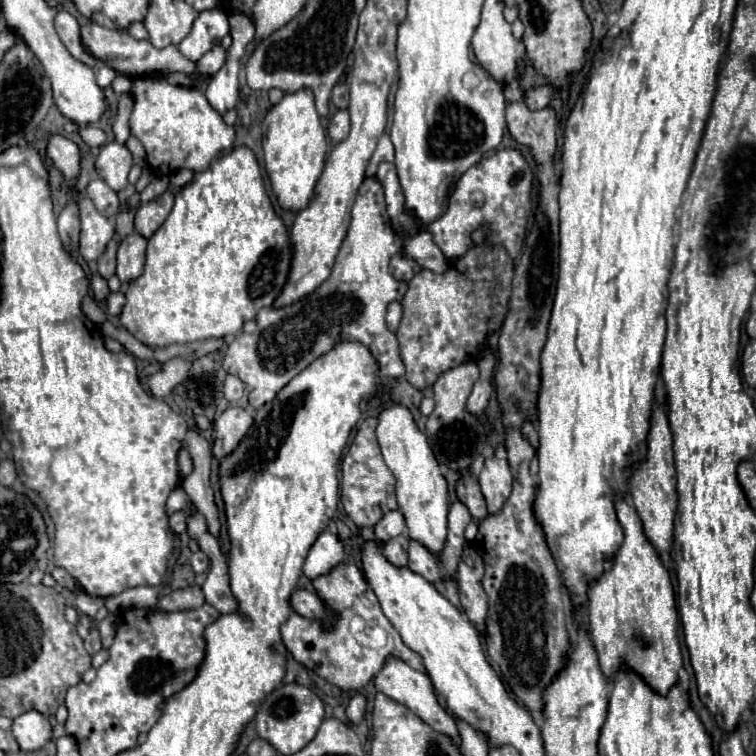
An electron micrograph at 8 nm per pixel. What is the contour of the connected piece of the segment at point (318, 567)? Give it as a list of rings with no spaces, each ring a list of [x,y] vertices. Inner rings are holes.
[[[323,531],[313,543],[305,559],[303,573],[309,579],[317,579],[321,575],[327,575],[333,567],[337,567],[343,561],[343,557],[345,553],[343,553],[343,543],[339,541],[339,537],[329,531]]]

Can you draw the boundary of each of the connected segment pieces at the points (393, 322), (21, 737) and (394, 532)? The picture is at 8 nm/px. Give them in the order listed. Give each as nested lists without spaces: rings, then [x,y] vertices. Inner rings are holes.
[[[391,303],[389,311],[387,311],[387,325],[389,325],[389,329],[395,331],[399,321],[401,321],[401,305],[399,303]]]
[[[27,711],[13,719],[13,735],[23,751],[37,751],[51,741],[51,723],[39,711]]]
[[[391,511],[375,525],[375,539],[379,543],[387,543],[389,539],[405,533],[405,519],[399,511]]]

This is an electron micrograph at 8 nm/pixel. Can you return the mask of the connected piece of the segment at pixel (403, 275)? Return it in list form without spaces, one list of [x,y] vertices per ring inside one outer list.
[[[397,253],[393,259],[391,259],[391,273],[395,279],[401,279],[401,281],[409,281],[421,267],[417,267],[417,263],[413,263],[411,259],[405,259],[403,253]]]

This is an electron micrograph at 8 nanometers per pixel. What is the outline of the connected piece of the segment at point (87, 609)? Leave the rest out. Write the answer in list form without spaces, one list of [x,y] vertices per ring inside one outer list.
[[[77,593],[77,609],[89,617],[95,617],[99,607],[105,605],[105,597],[93,597],[87,593]]]

